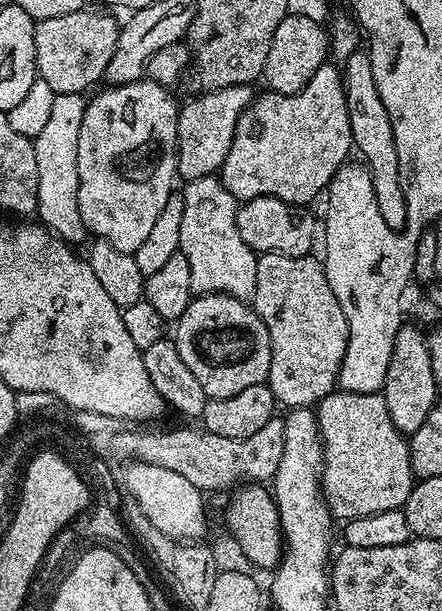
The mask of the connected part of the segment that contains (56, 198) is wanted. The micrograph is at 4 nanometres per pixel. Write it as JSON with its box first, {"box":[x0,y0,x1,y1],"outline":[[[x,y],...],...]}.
{"box":[33,93,88,246],"outline":[[[57,93],[47,125],[33,139],[37,166],[37,217],[51,232],[72,246],[78,246],[88,238],[79,212],[79,167],[76,161],[80,125],[87,103],[81,93]]]}

